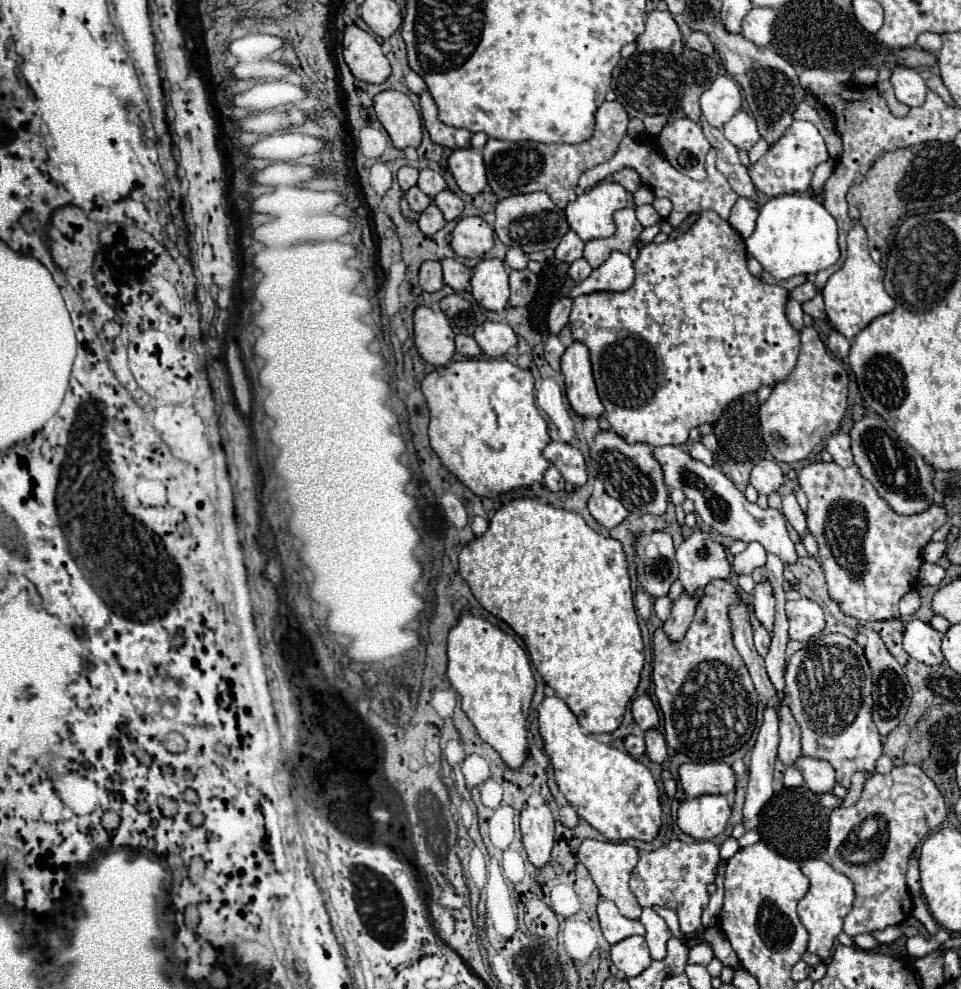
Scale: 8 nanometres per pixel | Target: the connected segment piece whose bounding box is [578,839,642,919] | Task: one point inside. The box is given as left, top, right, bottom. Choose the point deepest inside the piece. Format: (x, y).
(610, 864)

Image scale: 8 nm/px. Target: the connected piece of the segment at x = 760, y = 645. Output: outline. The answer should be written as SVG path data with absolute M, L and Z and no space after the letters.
M754 627L754 645L756 645L756 651L766 657L766 649L770 647L770 635L766 633L766 629L762 627Z

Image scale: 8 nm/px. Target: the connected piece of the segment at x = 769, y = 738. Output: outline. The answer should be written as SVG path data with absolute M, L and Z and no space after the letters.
M764 707L764 723L760 725L756 743L752 747L750 783L748 783L746 805L744 805L746 829L756 829L758 815L774 793L772 773L774 773L774 761L778 755L778 743L780 743L778 711L772 707Z

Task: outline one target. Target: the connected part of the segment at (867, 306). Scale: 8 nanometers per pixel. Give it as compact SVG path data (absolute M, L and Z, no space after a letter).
M856 223L848 231L848 257L842 269L838 269L830 279L826 281L822 295L826 303L826 315L832 321L832 325L848 339L854 339L872 319L892 311L894 299L886 293L884 288L884 270L880 264L872 261L866 245L866 229Z

